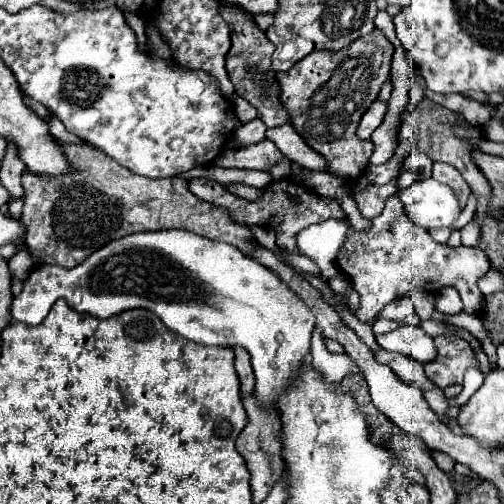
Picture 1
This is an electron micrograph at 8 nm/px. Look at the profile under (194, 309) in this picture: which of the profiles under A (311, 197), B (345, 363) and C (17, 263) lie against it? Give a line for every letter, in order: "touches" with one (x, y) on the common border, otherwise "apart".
A: apart
B: touches (310, 342)
C: touches (29, 273)

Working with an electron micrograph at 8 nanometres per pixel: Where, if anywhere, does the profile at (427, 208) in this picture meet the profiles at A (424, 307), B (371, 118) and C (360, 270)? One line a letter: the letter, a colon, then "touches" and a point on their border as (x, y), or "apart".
A: apart
B: apart
C: touches (409, 216)

